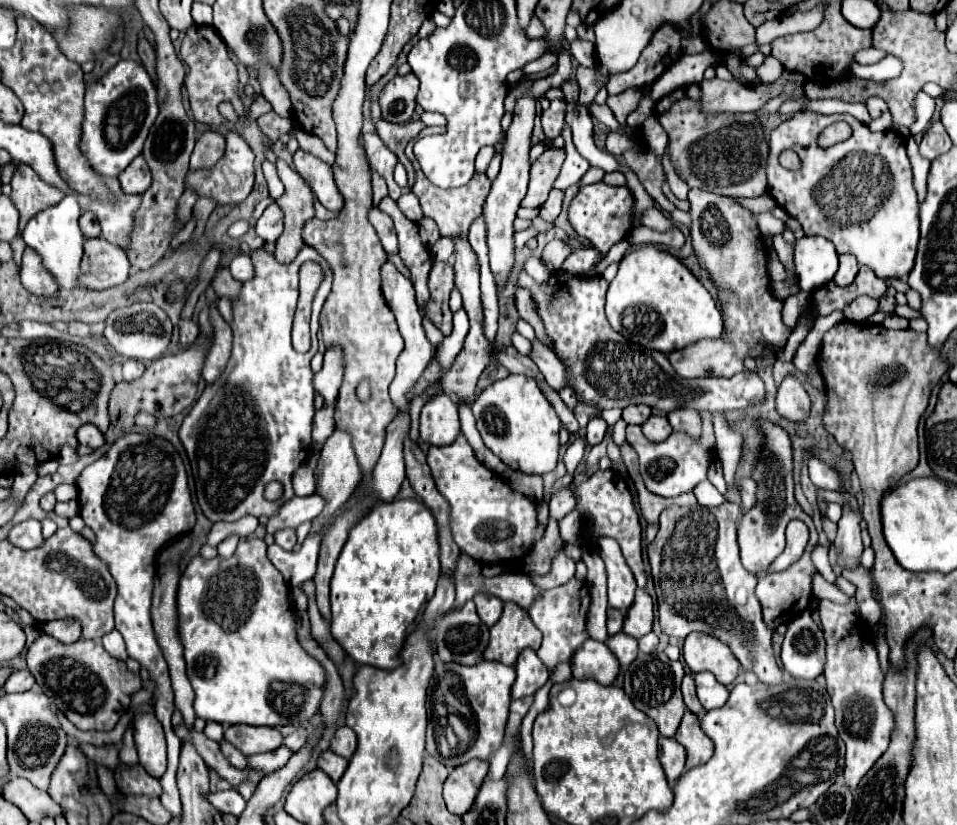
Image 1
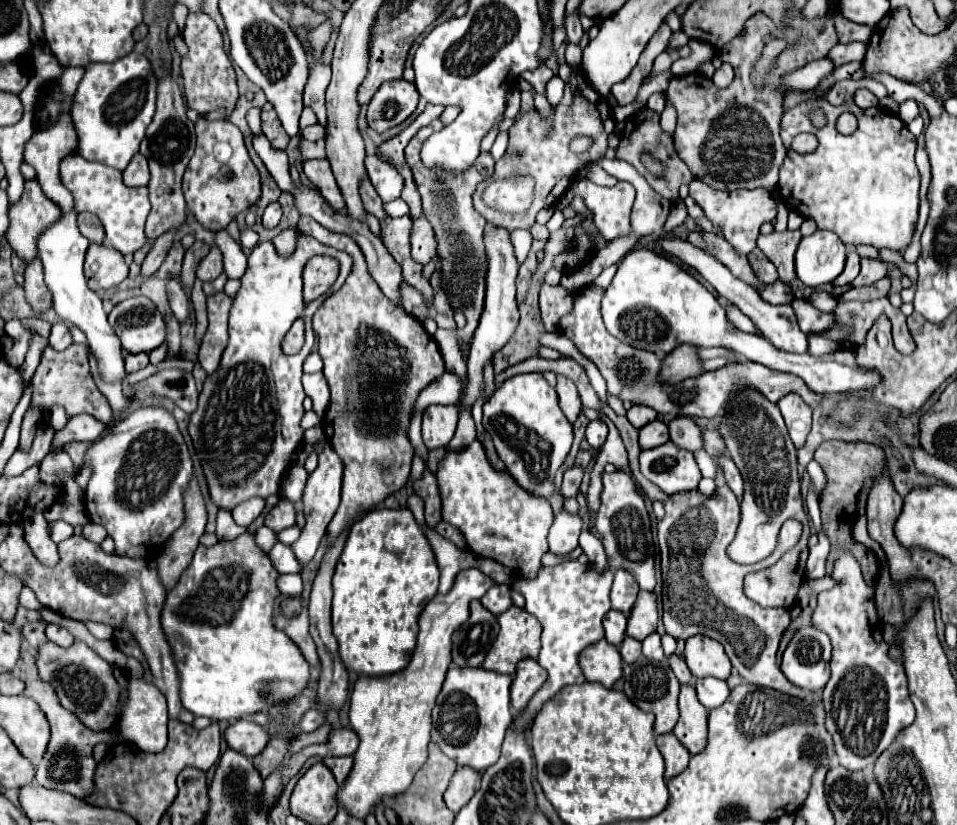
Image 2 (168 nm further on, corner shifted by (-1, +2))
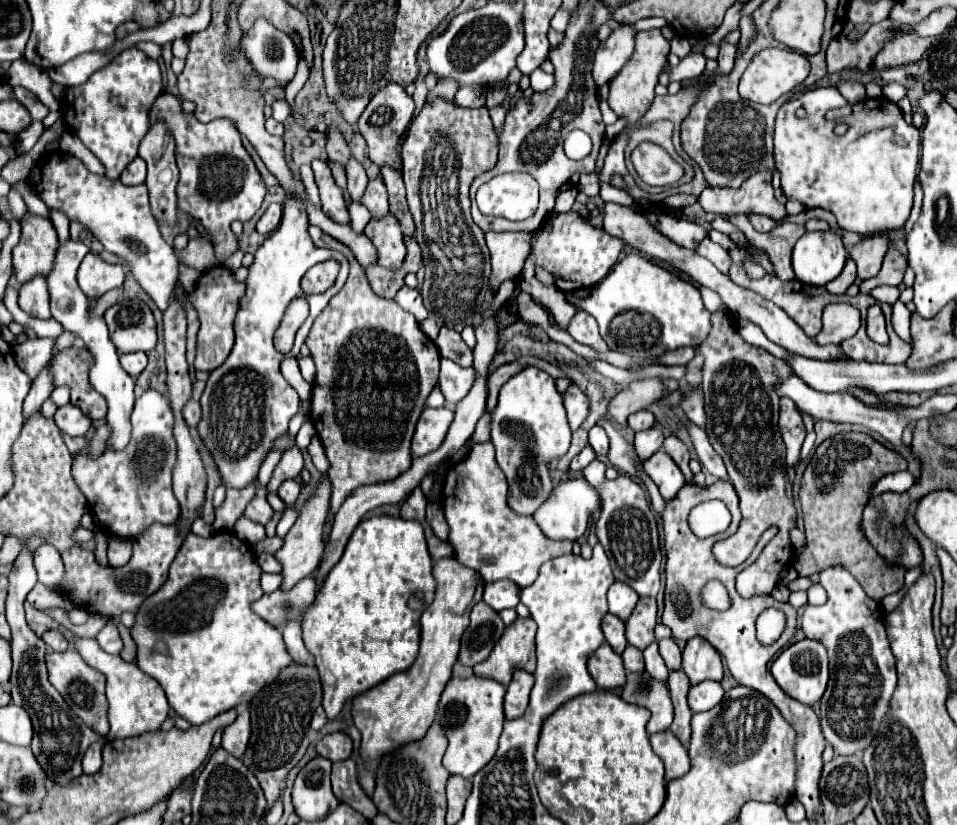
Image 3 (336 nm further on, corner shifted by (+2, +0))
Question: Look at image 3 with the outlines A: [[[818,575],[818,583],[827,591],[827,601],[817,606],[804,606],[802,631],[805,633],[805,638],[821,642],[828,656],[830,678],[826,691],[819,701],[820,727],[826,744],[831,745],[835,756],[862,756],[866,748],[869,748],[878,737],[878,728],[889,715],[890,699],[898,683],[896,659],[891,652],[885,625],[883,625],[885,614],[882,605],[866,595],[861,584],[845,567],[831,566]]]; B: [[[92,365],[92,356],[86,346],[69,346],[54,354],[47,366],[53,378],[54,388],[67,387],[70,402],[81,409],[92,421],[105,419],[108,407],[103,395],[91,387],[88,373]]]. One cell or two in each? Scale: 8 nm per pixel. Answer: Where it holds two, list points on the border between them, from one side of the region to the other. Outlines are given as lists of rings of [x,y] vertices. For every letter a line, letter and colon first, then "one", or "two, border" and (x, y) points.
A: one
B: one

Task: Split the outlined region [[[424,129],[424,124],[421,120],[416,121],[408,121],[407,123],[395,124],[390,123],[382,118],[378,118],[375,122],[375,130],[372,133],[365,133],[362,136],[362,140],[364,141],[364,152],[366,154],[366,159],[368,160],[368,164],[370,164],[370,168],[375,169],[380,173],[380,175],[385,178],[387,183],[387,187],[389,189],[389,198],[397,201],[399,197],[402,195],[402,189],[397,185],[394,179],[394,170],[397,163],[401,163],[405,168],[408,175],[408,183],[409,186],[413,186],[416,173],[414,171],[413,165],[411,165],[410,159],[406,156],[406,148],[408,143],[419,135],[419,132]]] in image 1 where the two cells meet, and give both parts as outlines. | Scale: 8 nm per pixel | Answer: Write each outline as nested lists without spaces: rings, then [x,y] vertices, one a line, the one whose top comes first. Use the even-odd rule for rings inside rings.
[[[378,118],[375,122],[375,130],[381,136],[387,147],[397,155],[398,162],[403,165],[408,175],[409,186],[413,186],[416,173],[410,159],[406,156],[406,148],[408,143],[419,135],[424,129],[421,120],[408,121],[407,123],[395,124],[390,123],[382,118]]]
[[[376,131],[365,133],[361,136],[364,141],[363,148],[370,168],[375,169],[385,178],[389,189],[389,198],[397,201],[402,195],[402,189],[394,179],[394,170],[398,163],[397,155],[387,147]]]

